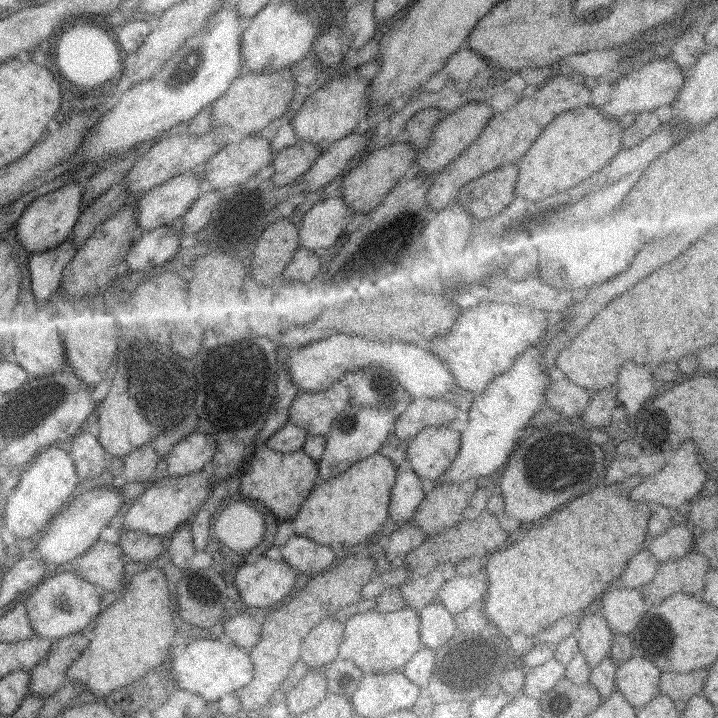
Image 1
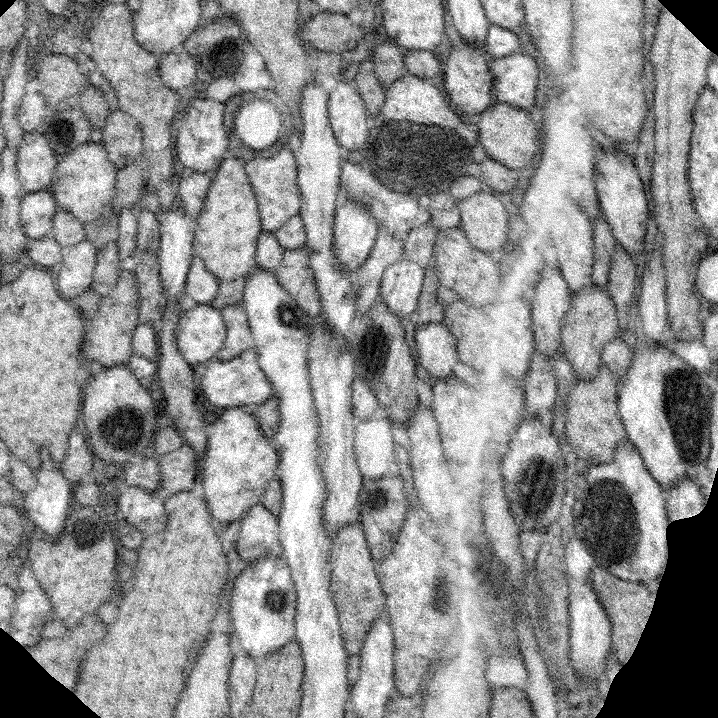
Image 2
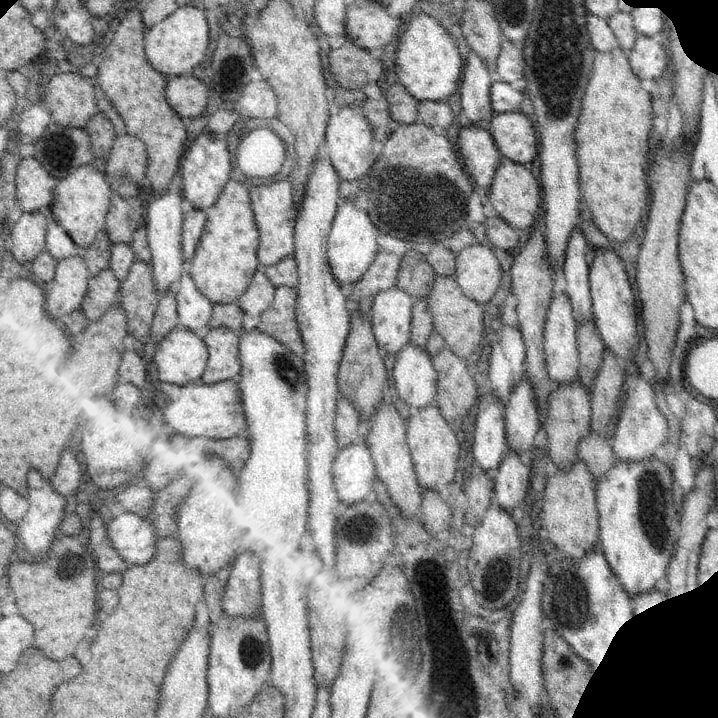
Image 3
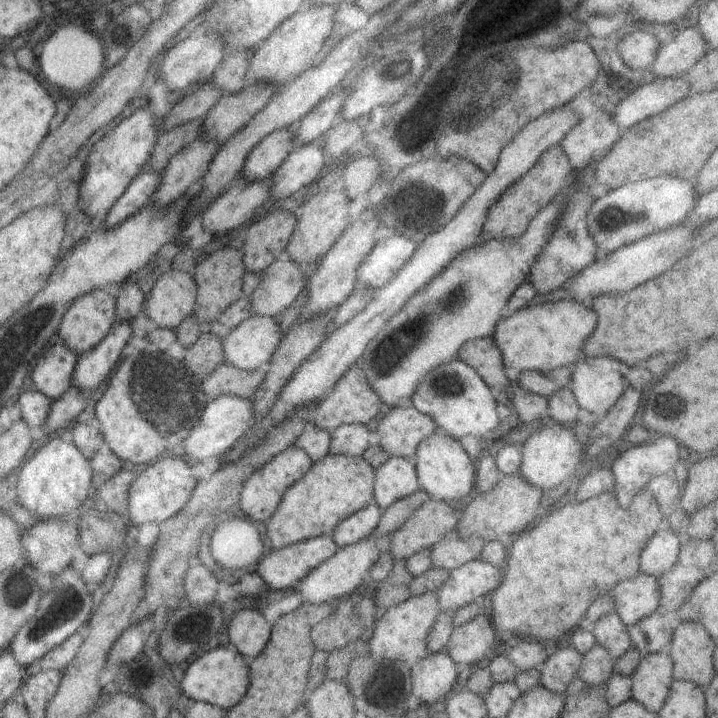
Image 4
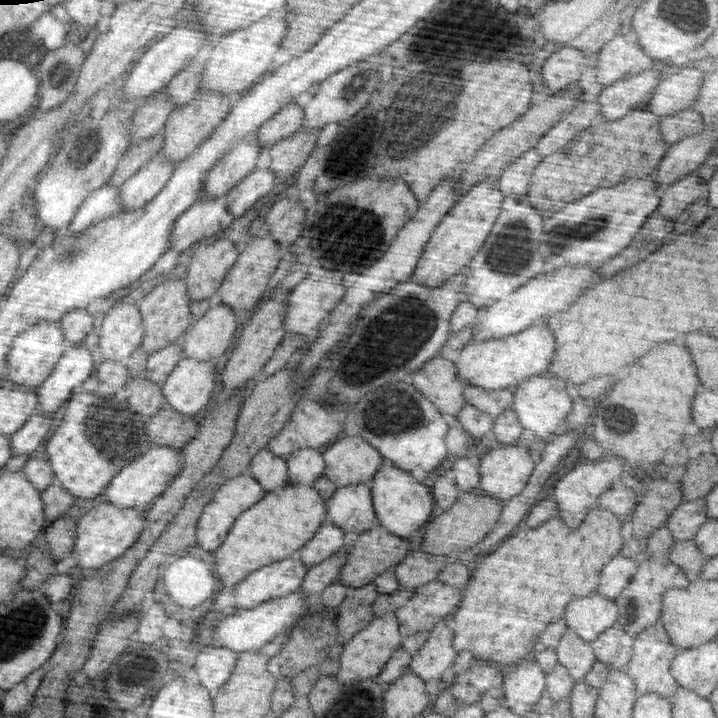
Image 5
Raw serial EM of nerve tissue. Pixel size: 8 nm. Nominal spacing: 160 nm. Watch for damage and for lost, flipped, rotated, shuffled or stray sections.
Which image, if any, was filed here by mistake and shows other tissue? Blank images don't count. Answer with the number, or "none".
none

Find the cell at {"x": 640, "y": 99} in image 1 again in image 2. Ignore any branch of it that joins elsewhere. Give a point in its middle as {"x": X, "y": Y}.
{"x": 375, "y": 684}

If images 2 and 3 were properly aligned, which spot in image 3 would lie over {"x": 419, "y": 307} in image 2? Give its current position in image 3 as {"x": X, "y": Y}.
{"x": 403, "y": 349}

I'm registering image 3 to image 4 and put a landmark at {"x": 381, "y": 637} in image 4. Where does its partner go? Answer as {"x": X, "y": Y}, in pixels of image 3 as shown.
{"x": 94, "y": 189}

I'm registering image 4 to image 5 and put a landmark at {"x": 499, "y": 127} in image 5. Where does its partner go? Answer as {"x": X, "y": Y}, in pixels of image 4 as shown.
{"x": 564, "y": 106}

